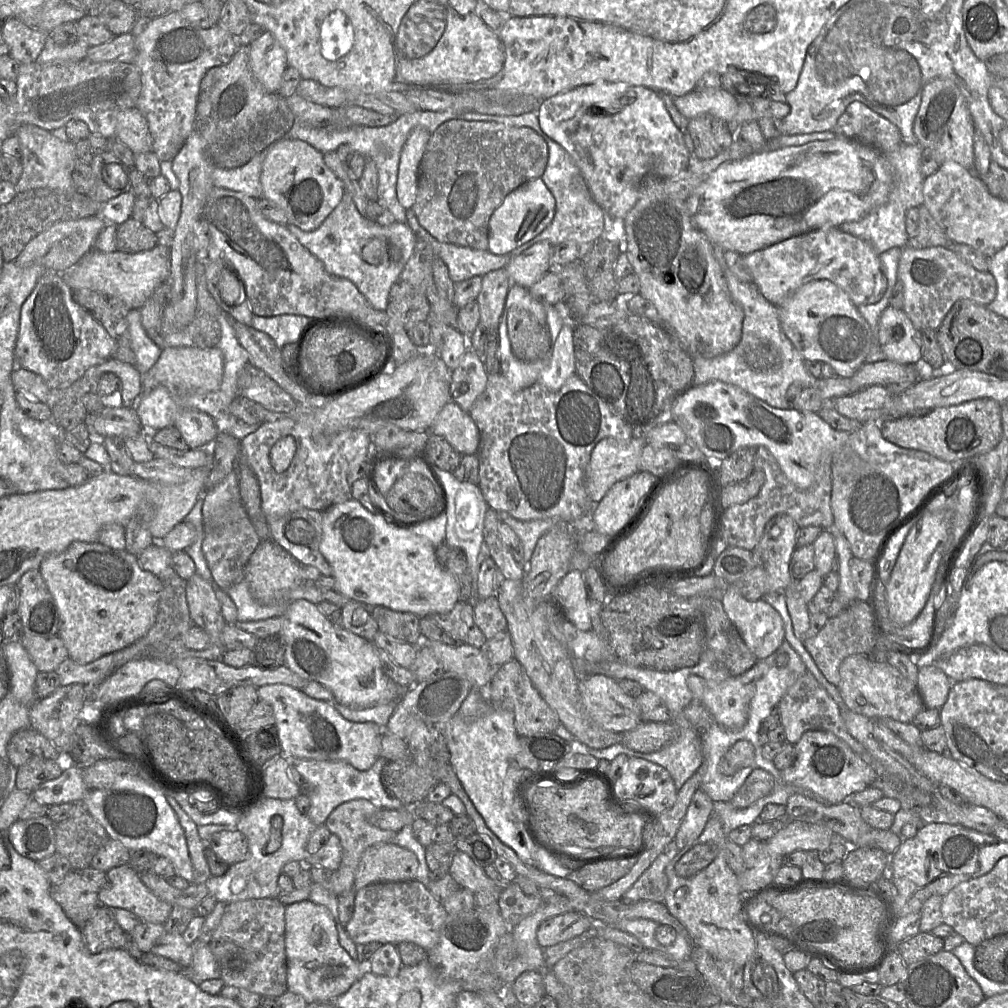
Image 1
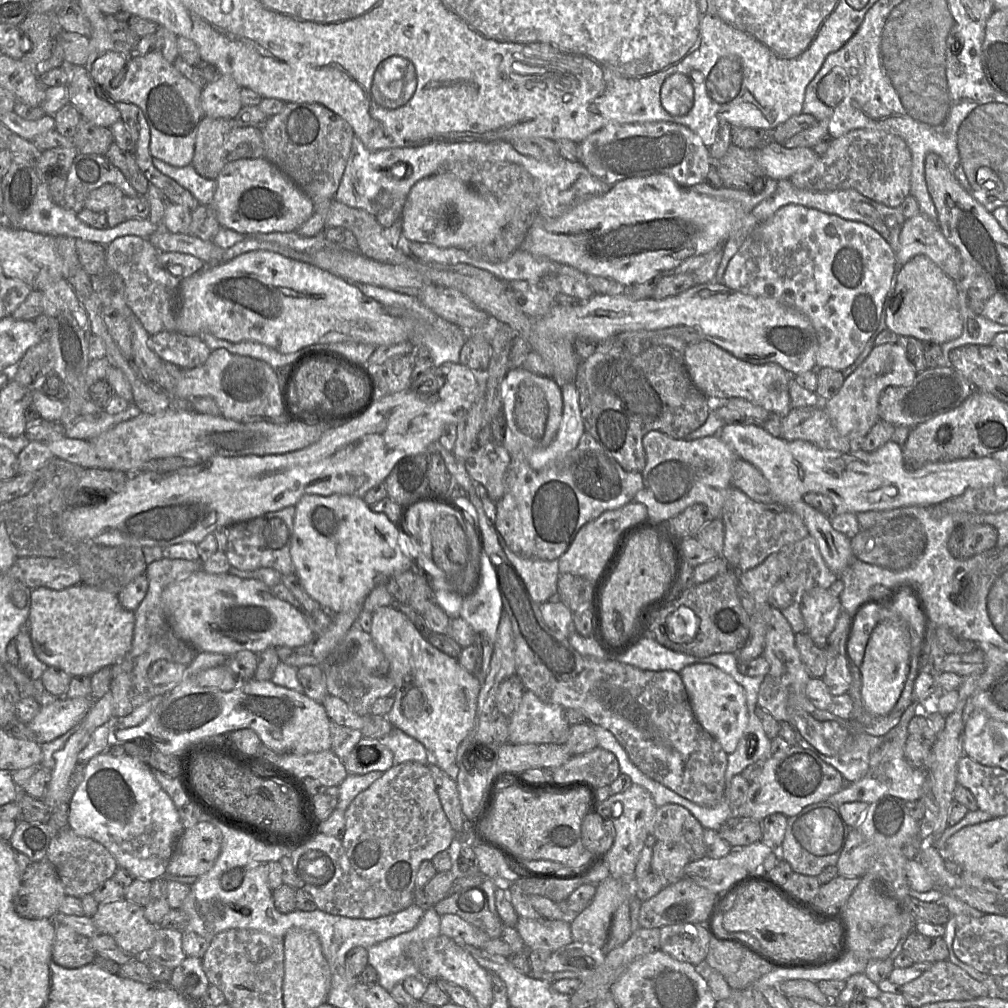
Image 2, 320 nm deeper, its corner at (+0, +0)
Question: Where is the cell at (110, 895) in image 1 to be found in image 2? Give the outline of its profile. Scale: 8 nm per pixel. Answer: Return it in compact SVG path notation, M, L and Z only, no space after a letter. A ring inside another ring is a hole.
M125 898L100 903L92 920L99 934L112 936L131 957L143 957L156 938L158 927L145 918L144 907Z

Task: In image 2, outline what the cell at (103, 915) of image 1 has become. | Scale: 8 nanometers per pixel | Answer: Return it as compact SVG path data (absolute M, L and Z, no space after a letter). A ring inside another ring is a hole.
M56 924L52 959L61 967L74 969L92 963L96 953L90 938L64 924Z

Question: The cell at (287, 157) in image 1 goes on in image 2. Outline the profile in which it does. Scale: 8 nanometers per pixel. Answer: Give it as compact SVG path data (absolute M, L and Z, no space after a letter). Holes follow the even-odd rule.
M265 157L229 162L215 180L217 188L211 204L218 222L221 227L238 233L251 235L296 231L310 218L314 210L314 202Z

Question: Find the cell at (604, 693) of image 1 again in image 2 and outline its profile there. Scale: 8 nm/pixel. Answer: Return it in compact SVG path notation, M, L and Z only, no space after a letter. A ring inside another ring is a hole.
M525 690L518 708L509 717L509 742L565 744L570 727L563 707L545 703Z

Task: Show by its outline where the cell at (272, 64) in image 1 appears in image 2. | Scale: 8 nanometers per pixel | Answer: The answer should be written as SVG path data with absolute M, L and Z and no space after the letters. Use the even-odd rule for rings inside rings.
M220 75L215 81L207 83L201 91L200 103L203 116L221 119L233 119L242 108L241 87L228 75Z

